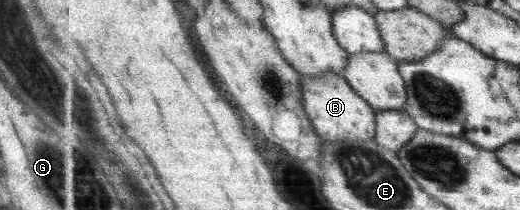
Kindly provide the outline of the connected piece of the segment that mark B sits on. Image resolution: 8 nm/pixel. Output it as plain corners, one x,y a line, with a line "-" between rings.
336,72
321,76
301,75
303,107
319,136
326,142
336,140
366,141
376,137
375,109
348,83
347,78

